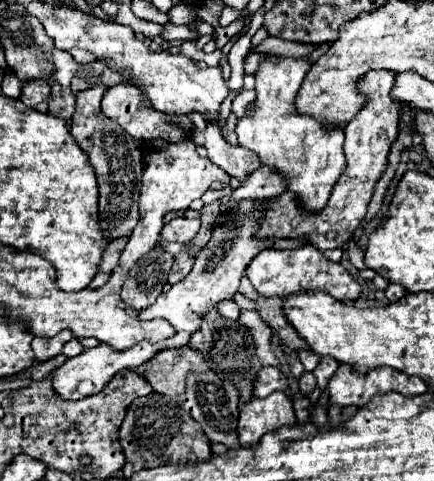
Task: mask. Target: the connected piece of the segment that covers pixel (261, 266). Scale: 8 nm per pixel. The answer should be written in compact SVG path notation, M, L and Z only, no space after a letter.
M305 244L303 248L297 250L263 250L259 256L249 264L247 268L247 278L255 286L255 290L261 296L291 296L299 292L309 292L309 290L321 290L331 294L335 300L341 302L353 302L361 294L361 286L357 280L349 276L349 272L331 260L323 256L315 246Z

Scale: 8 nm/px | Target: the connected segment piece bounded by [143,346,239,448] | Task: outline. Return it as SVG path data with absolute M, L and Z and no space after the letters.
M179 346L179 348L165 348L157 352L147 364L143 376L153 386L155 392L165 394L181 402L181 406L199 422L203 432L209 436L211 442L221 442L229 448L237 448L237 418L239 418L239 390L221 380L203 360L201 352Z

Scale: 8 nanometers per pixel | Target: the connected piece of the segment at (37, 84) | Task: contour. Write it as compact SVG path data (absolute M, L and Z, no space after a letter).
M33 80L33 82L27 82L23 86L23 94L21 94L21 102L27 104L27 106L35 106L39 102L45 102L51 94L51 86L45 82L45 80Z

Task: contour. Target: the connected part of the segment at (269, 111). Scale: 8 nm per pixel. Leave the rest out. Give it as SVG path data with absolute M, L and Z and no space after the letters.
M267 54L255 72L257 98L253 110L239 118L235 132L241 146L255 152L265 166L277 168L289 180L289 190L297 194L301 208L319 212L327 204L347 162L343 154L343 130L339 126L327 128L315 118L305 118L295 108L295 96L311 66L307 58Z

